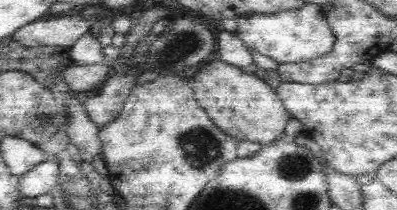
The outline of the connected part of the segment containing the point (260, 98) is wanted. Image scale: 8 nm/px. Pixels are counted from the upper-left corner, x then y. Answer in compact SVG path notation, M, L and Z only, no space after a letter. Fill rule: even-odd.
M218 59L199 67L191 78L191 85L198 104L207 112L209 119L219 130L238 141L255 142L261 146L272 143L281 138L292 118L275 92L275 87L255 72L246 73Z

